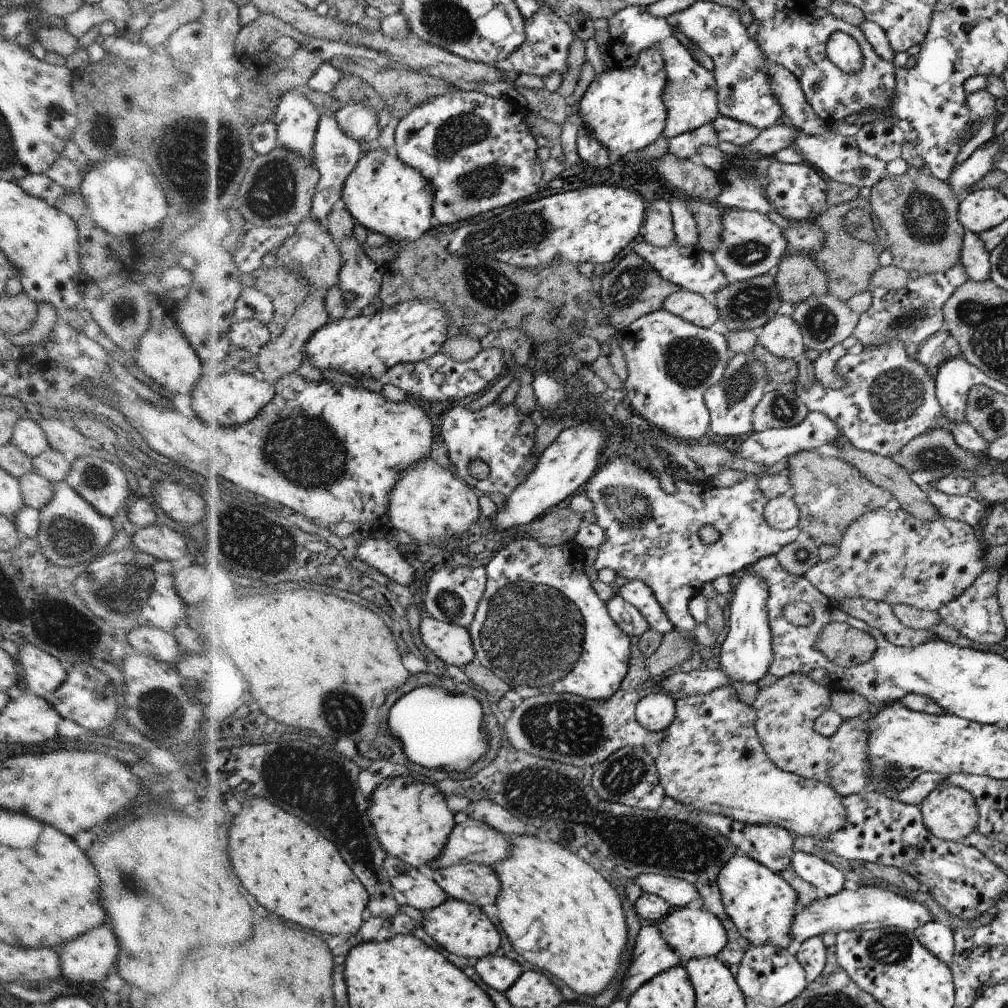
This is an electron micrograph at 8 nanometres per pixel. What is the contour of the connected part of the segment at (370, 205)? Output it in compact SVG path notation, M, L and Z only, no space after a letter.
M376 147L363 155L358 168L347 180L343 201L359 224L389 239L416 242L426 233L434 232L435 186L420 170L386 148Z

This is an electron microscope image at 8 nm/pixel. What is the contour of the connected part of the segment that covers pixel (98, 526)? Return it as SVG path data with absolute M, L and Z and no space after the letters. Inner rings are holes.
M66 481L52 482L52 490L52 500L39 510L40 528L36 532L38 546L52 564L62 567L87 565L106 552L119 551L120 548L114 548L113 544L116 531L111 518L100 514Z

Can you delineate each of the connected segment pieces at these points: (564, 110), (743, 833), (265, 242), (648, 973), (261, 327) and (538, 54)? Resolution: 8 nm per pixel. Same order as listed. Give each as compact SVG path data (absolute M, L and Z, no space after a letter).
M515 86L515 89L522 94L530 111L546 120L555 122L560 126L566 122L569 116L568 104L557 92L553 93L547 89L536 90Z
M697 812L702 818L704 824L708 824L710 828L714 828L716 832L720 832L722 836L728 838L728 842L737 848L738 852L744 855L750 855L756 862L763 863L764 866L769 867L776 874L788 870L791 867L792 856L795 850L793 848L794 837L788 832L780 828L780 826L750 826L750 824L742 824L736 822L732 818L726 816L716 816L710 812Z
M288 225L282 228L275 226L249 226L246 242L236 252L236 258L246 260L235 260L235 270L252 274L262 268L262 258L266 254L277 253L288 241L294 239L298 232L298 226Z
M643 923L636 938L628 975L620 984L616 1001L628 1002L632 993L651 978L682 964L683 958L668 946L658 925Z
M260 319L237 320L231 326L230 336L234 347L256 352L263 349L272 340L270 328Z
M542 5L530 18L526 19L526 28L527 41L508 57L508 60L514 66L514 70L519 75L535 75L542 80L546 76L558 72L564 80L566 74L568 74L568 48L576 40L576 36L566 19Z

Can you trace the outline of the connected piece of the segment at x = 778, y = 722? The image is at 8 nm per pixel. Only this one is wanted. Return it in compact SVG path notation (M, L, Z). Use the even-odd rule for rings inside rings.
M791 674L790 676L779 678L772 686L759 689L753 706L758 712L758 720L755 726L758 730L759 738L762 740L763 749L776 766L791 774L827 783L842 797L850 797L870 789L868 787L868 778L870 778L872 765L868 760L870 731L866 720L862 720L862 717L856 718L856 720L843 720L838 727L838 732L829 737L818 734L814 728L816 719L831 708L829 686L822 686L822 684L814 682L814 680L810 680L810 676L806 676L806 674Z

